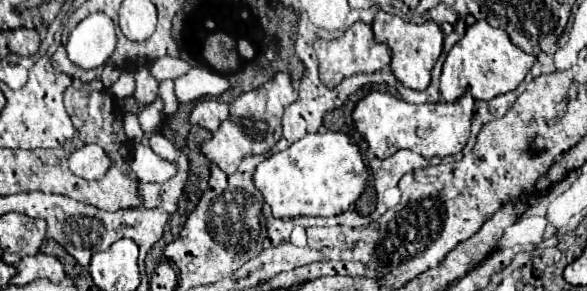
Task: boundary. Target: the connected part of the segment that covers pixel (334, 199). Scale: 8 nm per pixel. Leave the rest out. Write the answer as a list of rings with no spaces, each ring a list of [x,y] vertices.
[[[336,131],[308,133],[286,151],[264,159],[254,173],[254,185],[264,195],[274,217],[334,217],[350,209],[366,189],[368,169],[360,149],[348,135]]]

